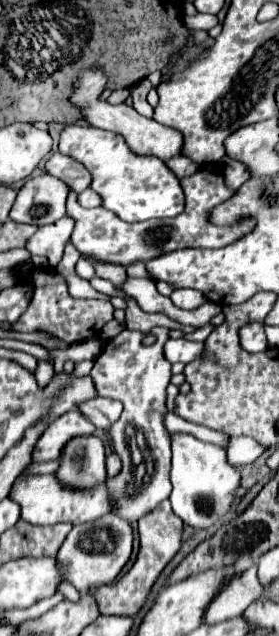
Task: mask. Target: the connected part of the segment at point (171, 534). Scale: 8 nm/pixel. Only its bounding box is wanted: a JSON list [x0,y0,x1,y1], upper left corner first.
[98,501,182,615]

